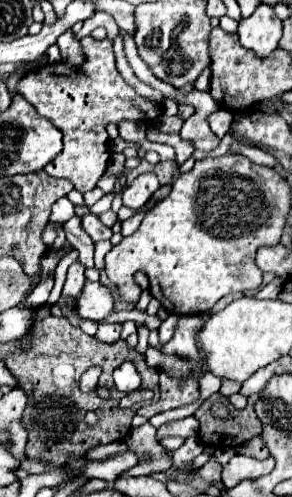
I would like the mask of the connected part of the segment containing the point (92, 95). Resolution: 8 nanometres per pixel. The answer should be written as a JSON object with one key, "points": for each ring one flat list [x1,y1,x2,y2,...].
{"points":[[83,37,81,47,85,63,81,67,65,63,45,63,29,71,17,85,19,93,35,107,35,111,49,119,63,133,63,151,45,167,53,177,65,177,81,193,93,189,101,175,105,173,111,157,108,152,109,136,106,131,109,123,121,121,155,121,161,107,155,101,139,97,115,69,113,45,97,41,93,37]]}

